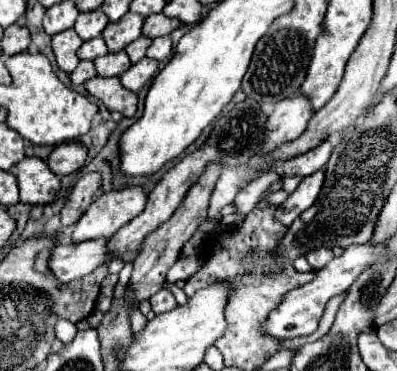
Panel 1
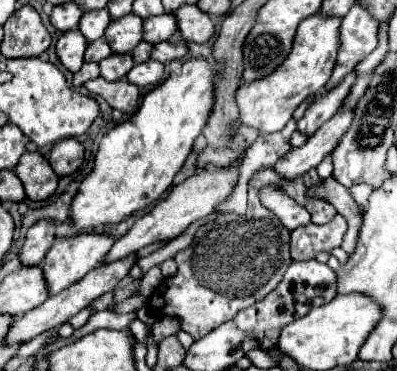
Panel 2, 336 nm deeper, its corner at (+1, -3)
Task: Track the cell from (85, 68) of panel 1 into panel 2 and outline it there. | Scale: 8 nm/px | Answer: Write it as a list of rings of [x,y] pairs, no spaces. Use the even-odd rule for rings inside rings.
[[[84,63],[82,69],[78,73],[74,73],[74,87],[80,87],[80,85],[84,85],[86,81],[90,81],[94,77],[100,77],[98,63]]]

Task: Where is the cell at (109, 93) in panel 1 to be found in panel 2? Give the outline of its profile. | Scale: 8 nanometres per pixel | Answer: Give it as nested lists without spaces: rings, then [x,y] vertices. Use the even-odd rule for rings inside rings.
[[[102,77],[86,81],[84,87],[92,95],[100,95],[112,109],[118,109],[122,113],[134,113],[138,109],[138,87],[128,83],[126,79],[120,81],[106,81]]]

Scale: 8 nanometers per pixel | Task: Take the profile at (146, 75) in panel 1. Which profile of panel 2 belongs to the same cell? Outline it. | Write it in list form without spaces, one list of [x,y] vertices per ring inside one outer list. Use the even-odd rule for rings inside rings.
[[[148,59],[144,63],[134,65],[128,71],[126,79],[130,83],[138,85],[138,87],[148,87],[148,85],[158,85],[160,79],[162,79],[162,75],[164,75],[164,65],[158,63],[158,61],[154,61],[154,59]]]

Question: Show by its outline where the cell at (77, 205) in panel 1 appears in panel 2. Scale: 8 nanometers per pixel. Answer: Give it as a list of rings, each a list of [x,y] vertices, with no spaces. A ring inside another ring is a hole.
[[[40,219],[36,221],[28,233],[24,247],[20,251],[20,261],[22,265],[40,265],[42,259],[46,257],[48,249],[52,247],[56,239],[56,223],[52,219]]]

